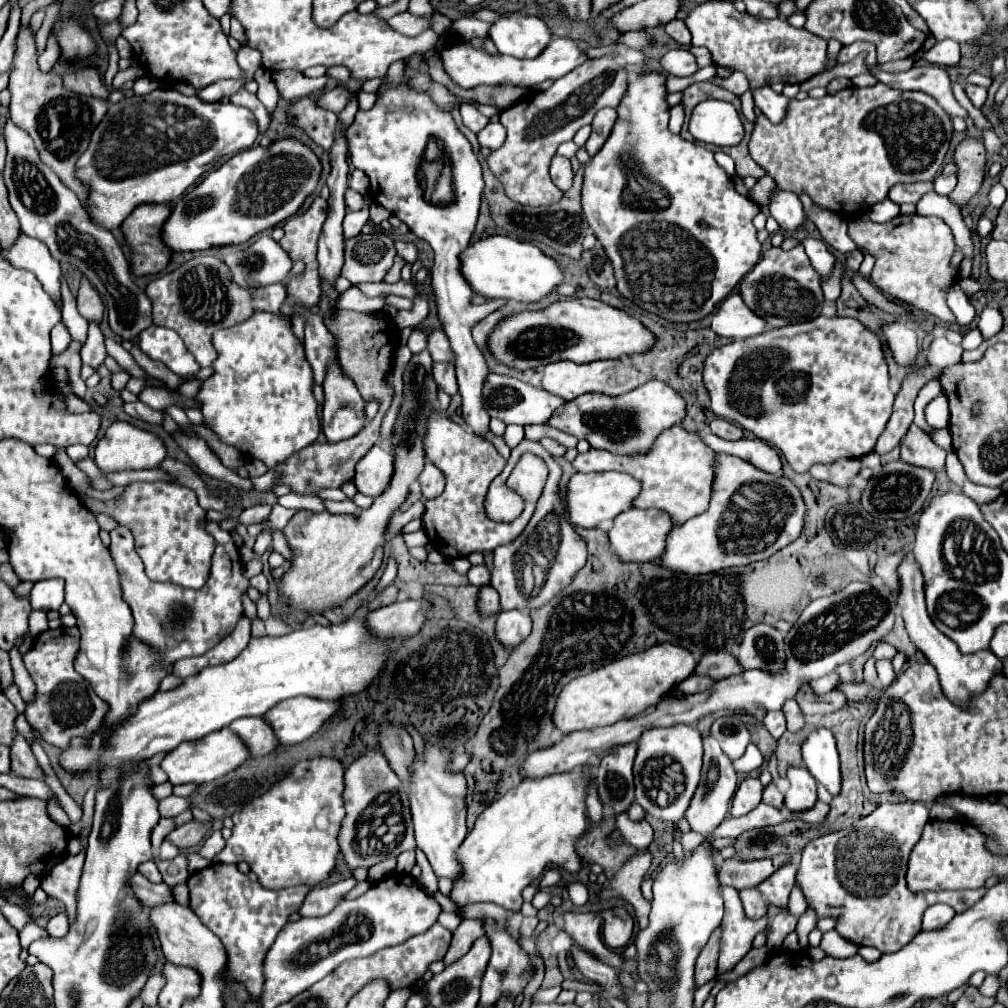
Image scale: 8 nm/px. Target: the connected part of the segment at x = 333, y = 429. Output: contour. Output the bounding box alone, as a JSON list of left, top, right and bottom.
[321,361,365,443]

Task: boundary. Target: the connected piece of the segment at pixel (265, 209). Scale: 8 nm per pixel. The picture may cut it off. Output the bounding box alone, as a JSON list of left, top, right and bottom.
[163,137,321,251]

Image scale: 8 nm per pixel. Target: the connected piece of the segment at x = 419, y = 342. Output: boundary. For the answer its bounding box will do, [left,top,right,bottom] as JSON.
[407,329,429,353]

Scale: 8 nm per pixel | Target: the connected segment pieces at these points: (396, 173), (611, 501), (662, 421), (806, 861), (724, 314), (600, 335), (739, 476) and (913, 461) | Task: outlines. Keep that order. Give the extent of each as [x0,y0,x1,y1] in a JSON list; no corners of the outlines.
[[347,79,505,437],[567,471,641,527],[549,381,687,455],[797,803,985,953],[711,295,765,339],[489,299,655,369],[659,455,807,575],[901,425,945,471]]

